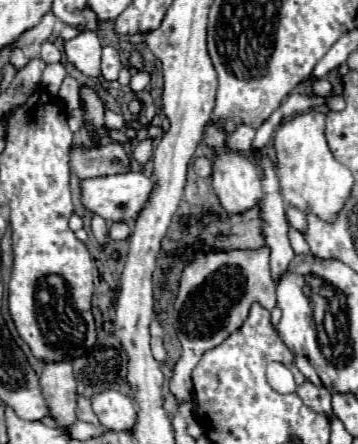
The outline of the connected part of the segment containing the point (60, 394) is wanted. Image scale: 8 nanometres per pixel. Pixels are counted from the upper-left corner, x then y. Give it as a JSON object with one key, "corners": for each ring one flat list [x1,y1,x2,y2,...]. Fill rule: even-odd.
{"corners":[[69,360,59,362,45,362,41,374,41,388,43,396,51,408,51,416,63,426,71,426,75,418,77,406,77,392,75,392,75,378]]}

